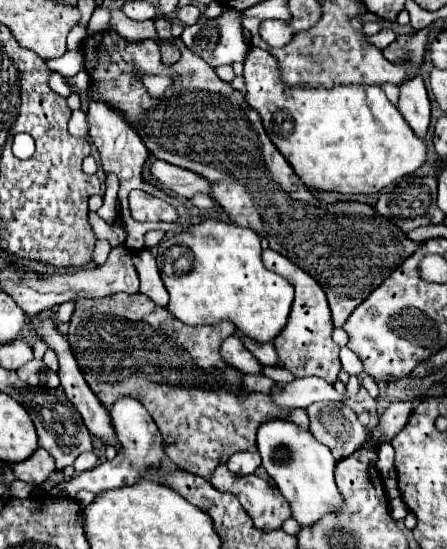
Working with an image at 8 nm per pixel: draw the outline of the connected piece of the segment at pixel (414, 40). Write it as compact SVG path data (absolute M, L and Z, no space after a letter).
M430 26L412 34L400 34L390 46L382 50L382 54L386 60L404 66L404 70L408 70L408 78L414 78L422 66L428 34L430 34Z

